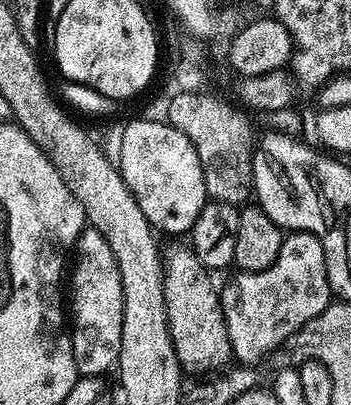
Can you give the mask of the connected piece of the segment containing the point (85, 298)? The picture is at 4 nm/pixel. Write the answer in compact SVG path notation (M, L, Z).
M90 226L84 227L79 236L79 243L73 249L73 264L74 260L75 269L69 272L69 331L73 362L80 376L103 376L118 365L121 354L121 274L117 270L117 258L113 258L113 250L109 250L109 242Z

